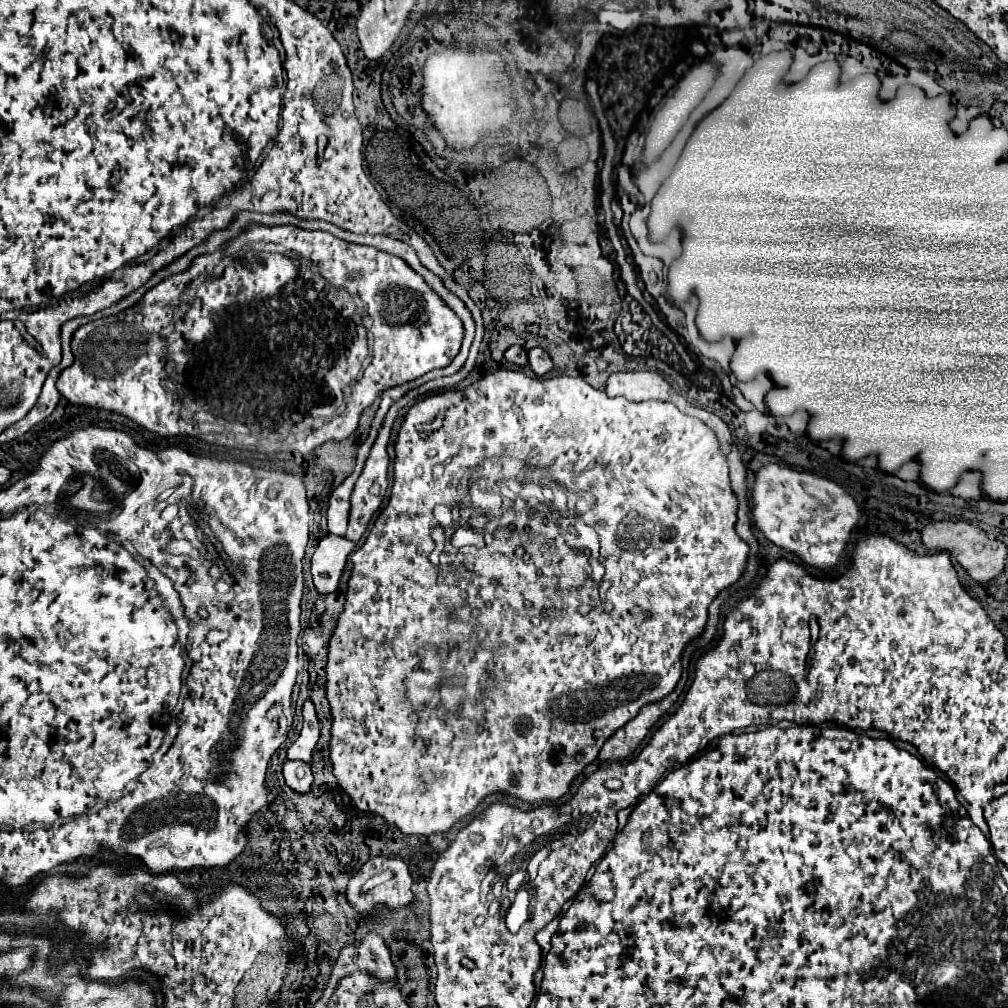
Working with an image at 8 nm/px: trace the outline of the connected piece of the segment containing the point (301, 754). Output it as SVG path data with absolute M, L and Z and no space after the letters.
M307 699L303 703L303 729L297 741L287 749L287 759L299 759L309 763L317 739L319 739L319 719L315 713L315 705Z

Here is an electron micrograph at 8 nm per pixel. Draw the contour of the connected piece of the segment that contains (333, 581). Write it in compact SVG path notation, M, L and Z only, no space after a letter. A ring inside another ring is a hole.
M325 535L319 541L317 551L311 559L313 583L319 593L331 593L339 587L339 579L347 565L347 557L353 549L355 543L339 535Z

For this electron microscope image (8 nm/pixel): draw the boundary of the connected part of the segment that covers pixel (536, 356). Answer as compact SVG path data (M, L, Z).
M535 347L535 349L529 351L529 367L531 367L531 371L535 375L543 377L553 369L553 361L551 361L551 357L549 357L549 353L545 349Z

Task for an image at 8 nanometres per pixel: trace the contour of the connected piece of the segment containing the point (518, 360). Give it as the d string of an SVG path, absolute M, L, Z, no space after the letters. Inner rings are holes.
M511 345L507 351L505 351L505 359L513 365L519 365L519 367L525 367L527 365L527 351L521 347L521 345Z

